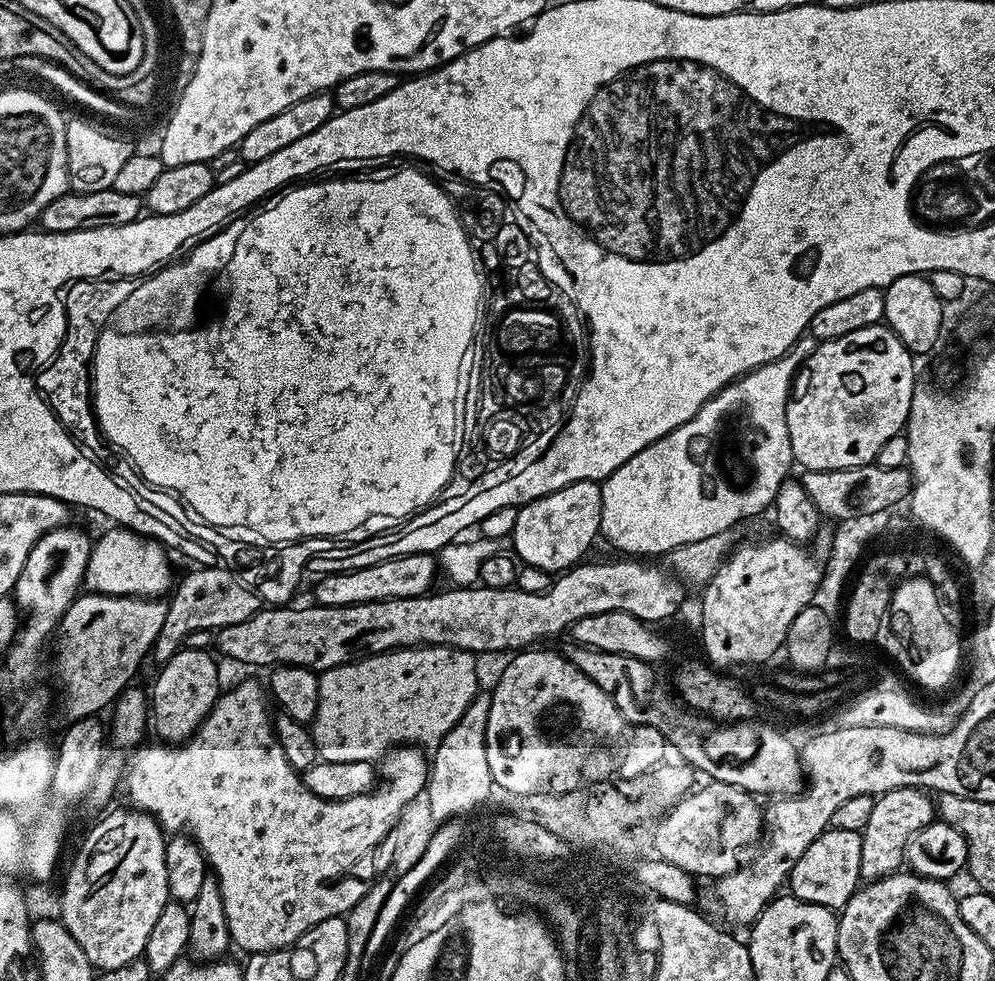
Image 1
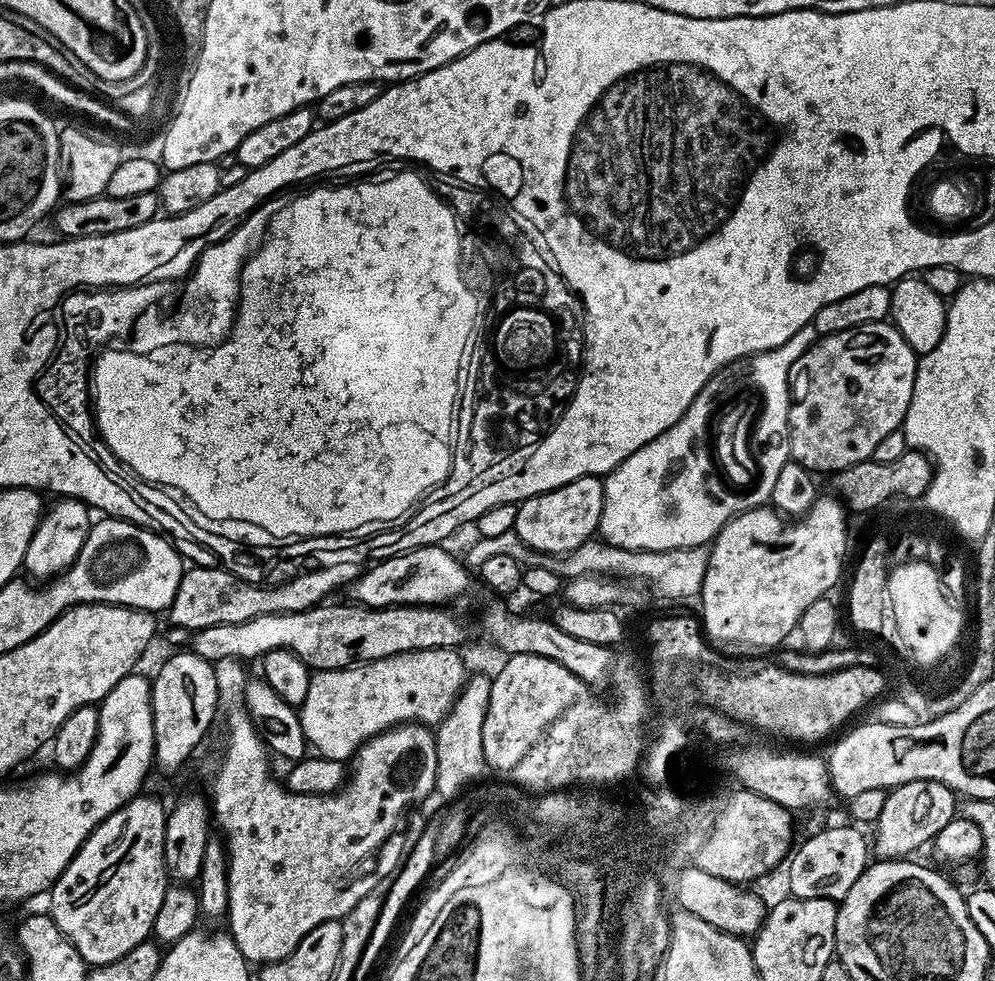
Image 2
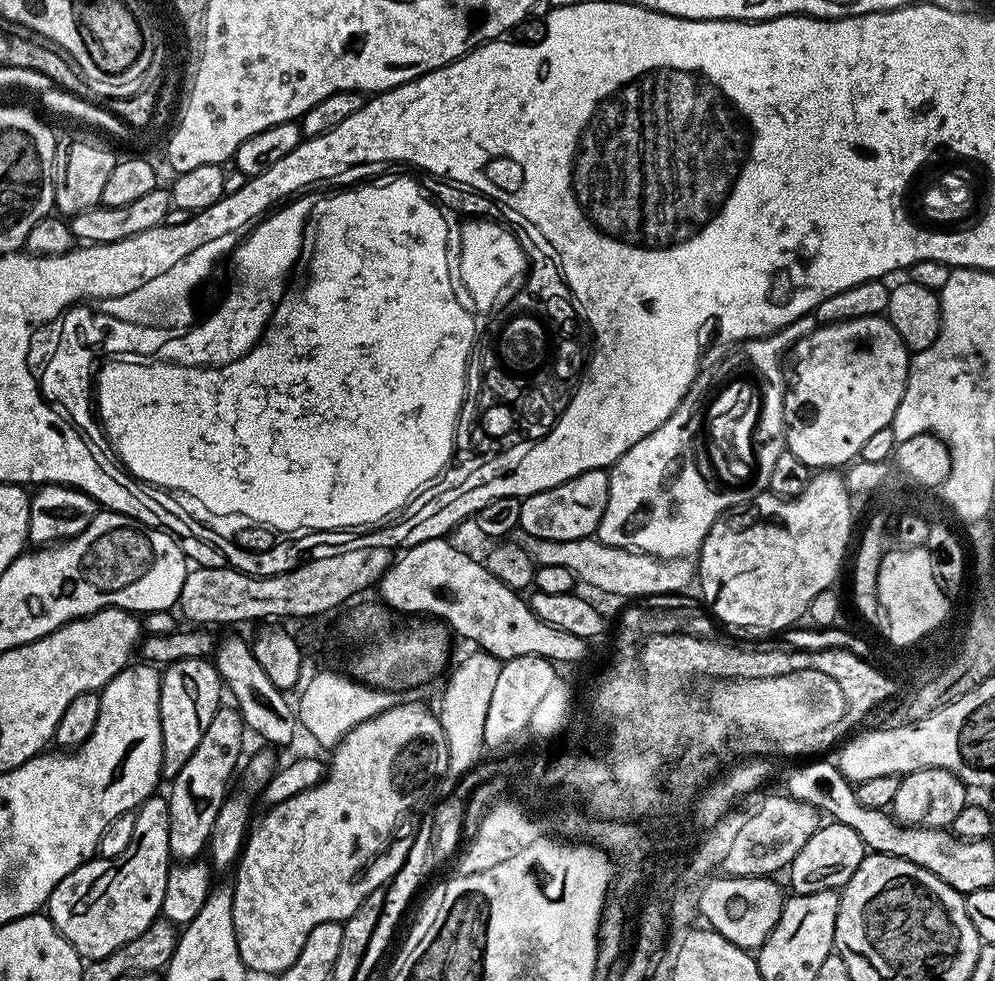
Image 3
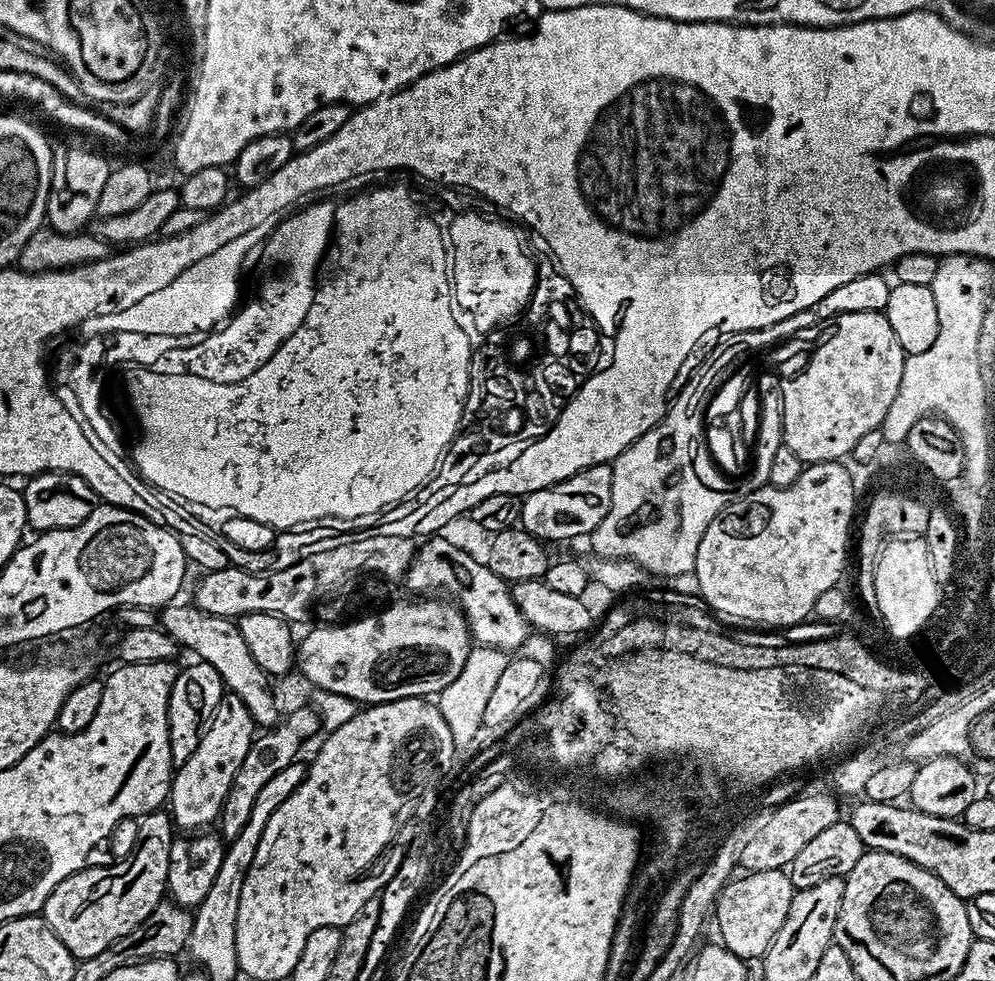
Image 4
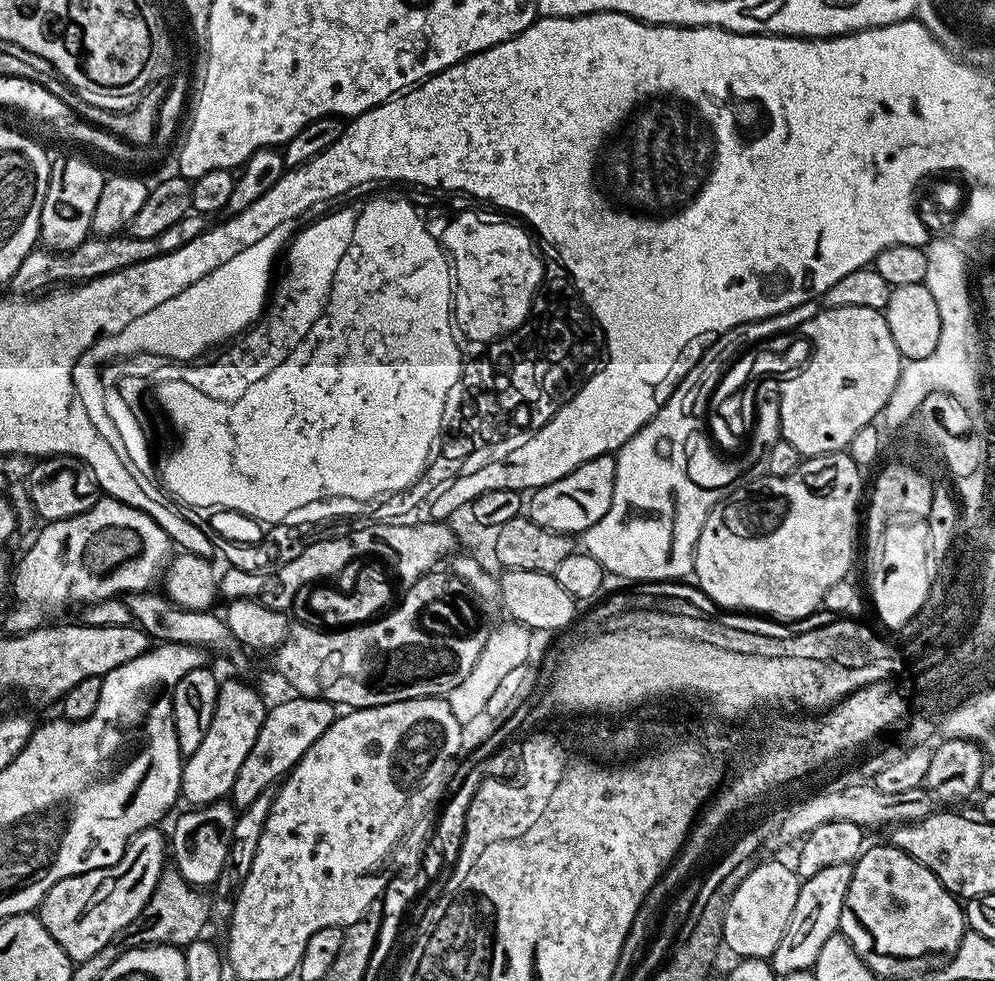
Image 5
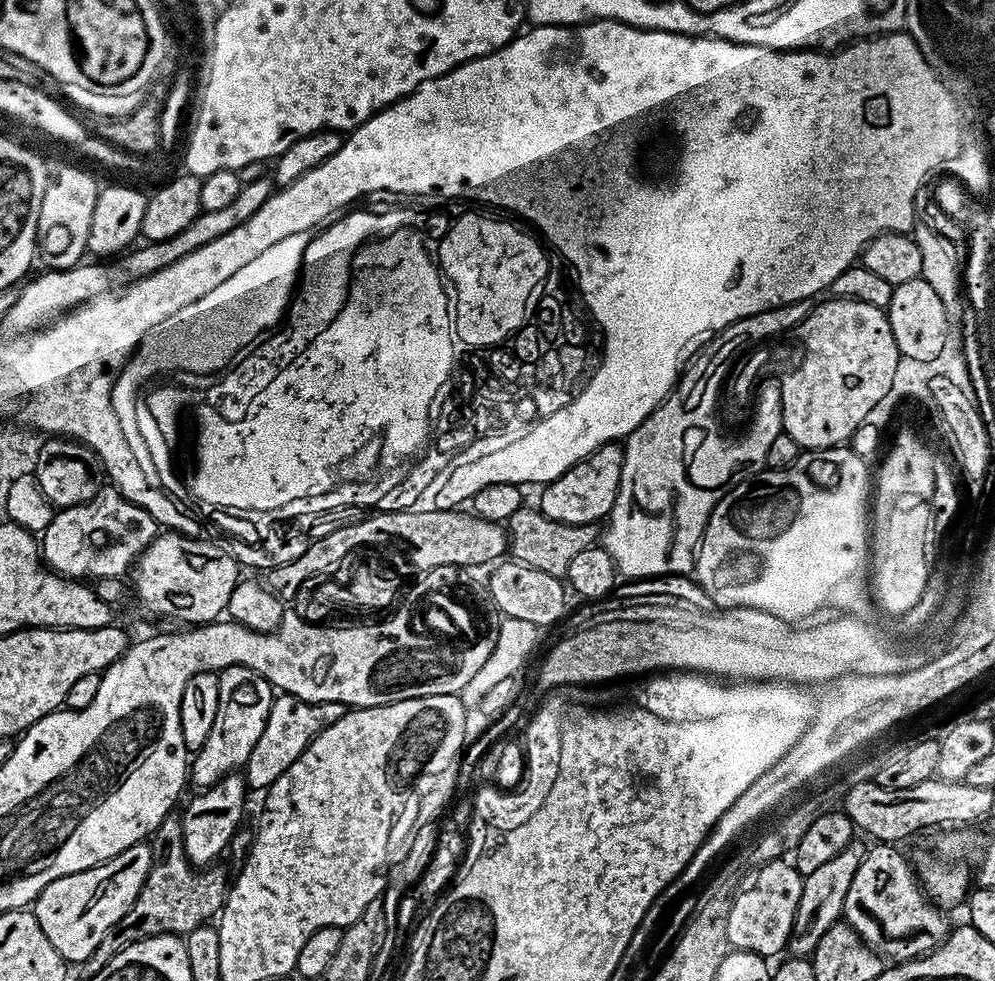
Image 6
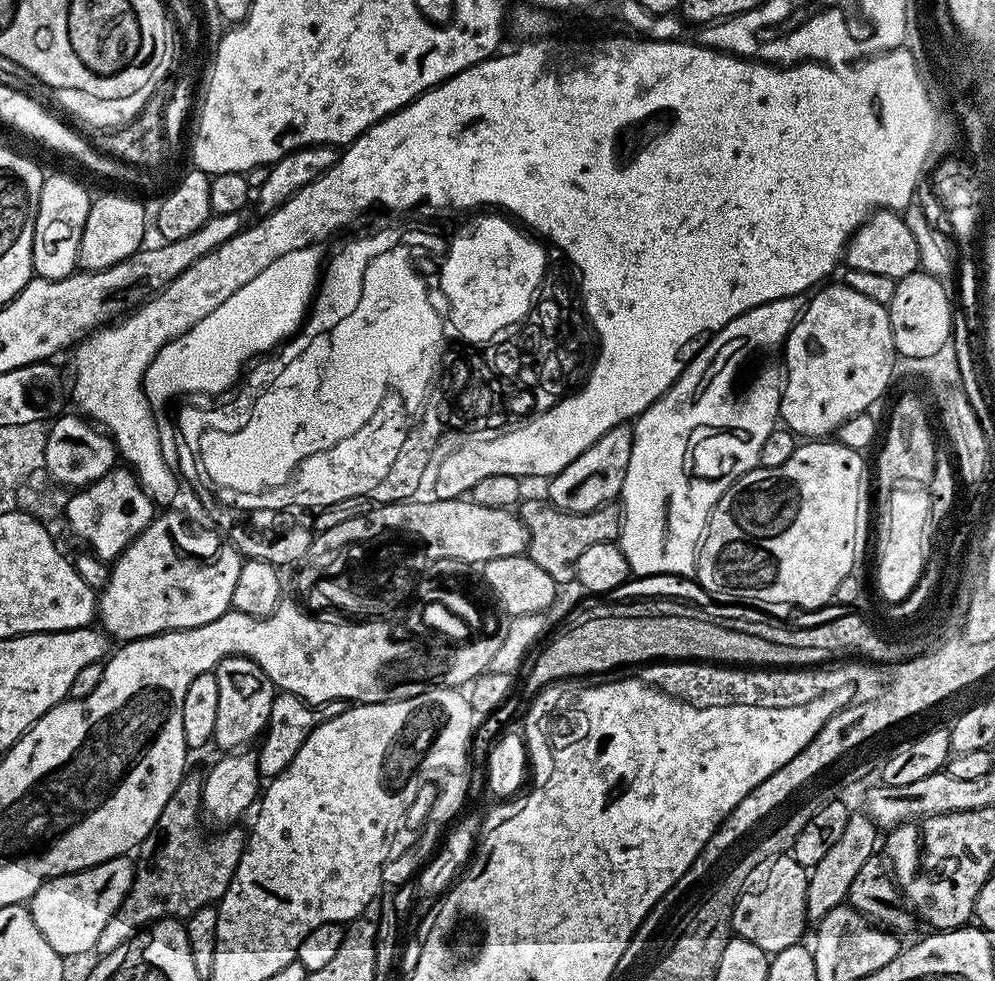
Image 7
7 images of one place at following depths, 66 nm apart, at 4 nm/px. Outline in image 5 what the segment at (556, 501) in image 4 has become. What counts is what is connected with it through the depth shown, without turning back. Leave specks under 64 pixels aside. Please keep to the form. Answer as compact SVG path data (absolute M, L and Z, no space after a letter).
M609 454L590 458L582 466L578 466L570 474L550 482L546 486L535 489L526 500L526 514L538 526L551 532L583 534L594 522L610 510L610 502L614 498L614 478L616 477L616 458Z

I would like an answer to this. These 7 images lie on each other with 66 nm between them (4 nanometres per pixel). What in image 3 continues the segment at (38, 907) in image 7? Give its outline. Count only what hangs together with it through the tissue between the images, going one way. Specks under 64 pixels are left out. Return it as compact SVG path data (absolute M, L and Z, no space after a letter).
M153 794L135 813L132 837L113 860L89 858L78 865L50 894L46 915L85 961L106 958L126 942L138 938L161 915L170 869L168 801Z

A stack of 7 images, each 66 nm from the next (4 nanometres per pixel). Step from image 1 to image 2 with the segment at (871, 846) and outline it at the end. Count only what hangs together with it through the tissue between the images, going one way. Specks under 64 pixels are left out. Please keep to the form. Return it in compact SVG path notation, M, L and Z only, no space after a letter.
M915 780L891 789L874 825L876 836L872 838L873 853L879 859L903 859L909 857L916 848L925 843L926 845L931 843L940 830L957 817L958 804L956 808L956 800L958 801L957 795L951 788L945 784L929 780Z

